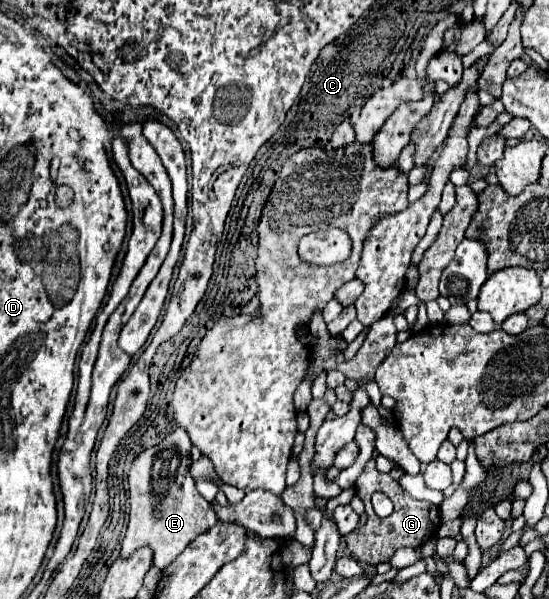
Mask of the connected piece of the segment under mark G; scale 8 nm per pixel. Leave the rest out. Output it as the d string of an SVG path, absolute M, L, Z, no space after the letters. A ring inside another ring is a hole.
M371 459L365 467L365 471L359 475L357 483L355 483L355 491L357 495L363 499L365 503L365 513L367 513L367 523L365 527L361 527L359 531L355 533L349 533L345 537L347 541L347 547L349 551L361 561L361 563L367 563L367 565L379 565L379 563L387 563L391 561L391 557L395 555L397 549L401 547L413 547L413 549L419 549L427 539L431 539L435 533L437 533L437 527L441 525L441 519L439 519L439 507L429 503L429 501L417 501L413 497L409 497L397 481L393 481L389 475L385 473L379 473L375 469L375 459ZM375 491L383 491L387 497L391 497L393 505L395 505L395 511L381 519L375 515L373 507L371 507L371 495Z

